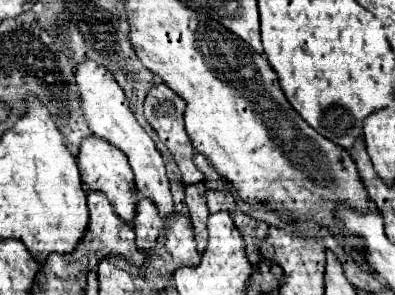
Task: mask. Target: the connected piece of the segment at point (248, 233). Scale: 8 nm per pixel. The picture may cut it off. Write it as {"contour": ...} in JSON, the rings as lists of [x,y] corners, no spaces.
{"contour":[[[234,211],[232,219],[246,245],[256,245],[256,241],[264,239],[264,235],[268,233],[268,225],[264,221],[256,221],[242,211]]]}

